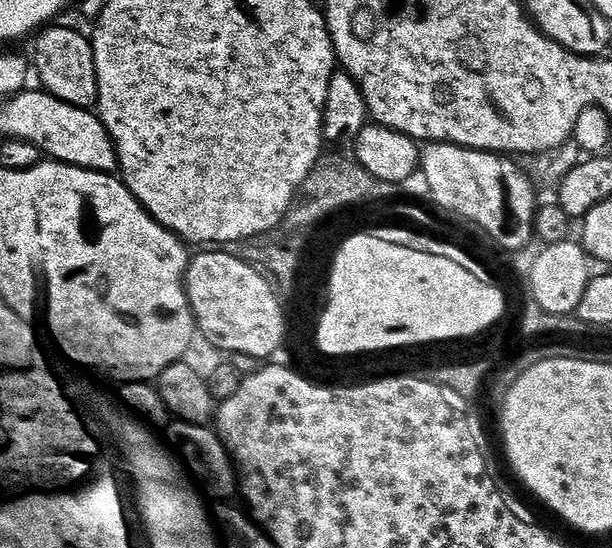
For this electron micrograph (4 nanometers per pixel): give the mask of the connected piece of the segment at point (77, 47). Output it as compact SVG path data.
M60 25L43 28L36 41L36 67L41 86L51 95L80 108L93 108L97 95L97 73L91 40L70 28Z

